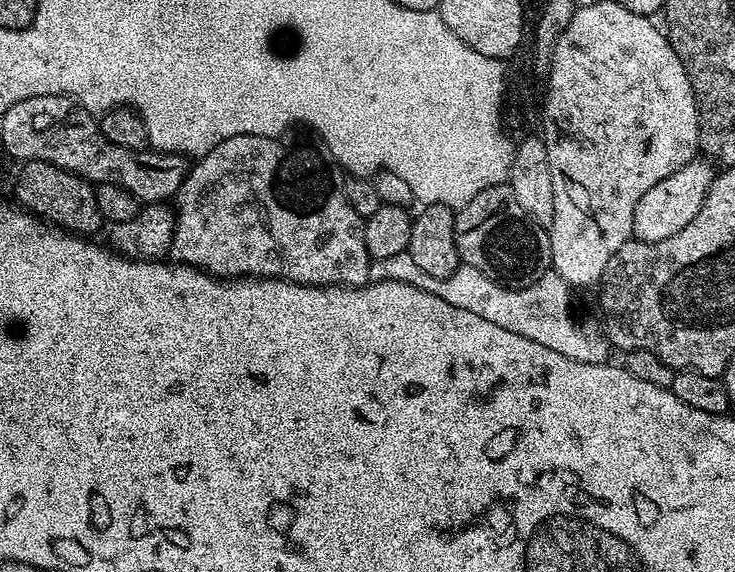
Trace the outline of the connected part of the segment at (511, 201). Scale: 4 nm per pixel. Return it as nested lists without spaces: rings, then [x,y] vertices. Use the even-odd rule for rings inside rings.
[[[506,182],[486,187],[470,202],[457,209],[454,232],[455,246],[458,247],[461,263],[474,266],[491,280],[514,288],[522,288],[532,284],[541,273],[551,267],[552,253],[549,250],[547,229],[533,220],[528,212],[519,205],[512,186]]]

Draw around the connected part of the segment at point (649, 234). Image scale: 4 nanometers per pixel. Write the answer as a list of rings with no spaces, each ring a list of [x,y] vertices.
[[[693,158],[682,170],[674,170],[670,178],[662,178],[658,186],[650,186],[646,194],[638,201],[638,206],[634,206],[634,226],[632,235],[642,242],[662,242],[662,238],[674,238],[678,230],[683,230],[685,226],[690,226],[702,210],[704,199],[708,196],[708,191],[714,179],[713,165],[704,158]]]

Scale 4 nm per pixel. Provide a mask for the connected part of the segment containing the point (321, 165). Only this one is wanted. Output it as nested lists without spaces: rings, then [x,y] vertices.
[[[250,134],[226,138],[222,142],[218,142],[218,146],[214,146],[214,150],[199,157],[189,167],[188,173],[184,175],[182,186],[174,197],[176,225],[172,235],[171,259],[181,264],[188,264],[192,268],[198,268],[201,272],[207,272],[208,275],[217,278],[271,278],[289,280],[295,284],[315,284],[318,288],[333,286],[361,288],[364,284],[369,283],[368,266],[370,263],[364,237],[364,220],[352,209],[350,202],[346,202],[344,176],[341,169],[335,163],[325,159],[323,155],[320,157],[318,153],[311,152],[308,148],[288,149],[286,145],[280,143],[284,142],[270,136],[251,136]]]

